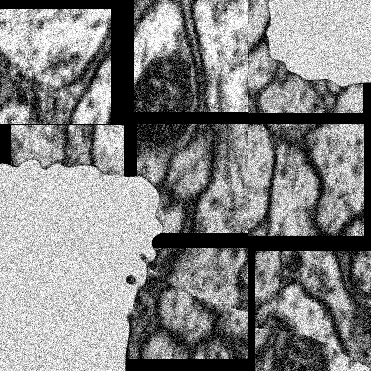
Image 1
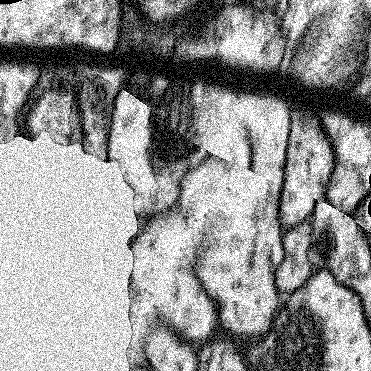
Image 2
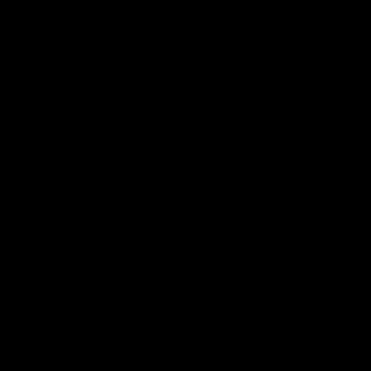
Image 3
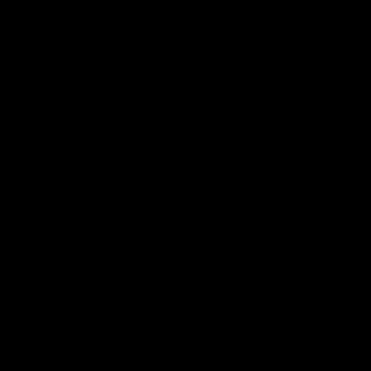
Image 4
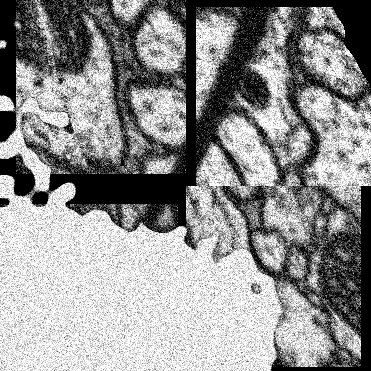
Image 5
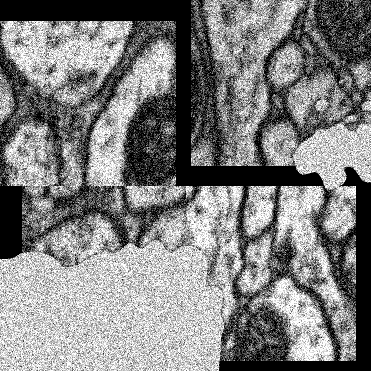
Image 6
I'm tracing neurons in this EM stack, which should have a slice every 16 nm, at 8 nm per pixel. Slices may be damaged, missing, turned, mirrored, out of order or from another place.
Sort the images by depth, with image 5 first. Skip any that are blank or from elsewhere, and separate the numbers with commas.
5, 2, 6, 1

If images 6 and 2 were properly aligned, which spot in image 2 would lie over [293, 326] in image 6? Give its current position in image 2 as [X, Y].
[332, 325]

